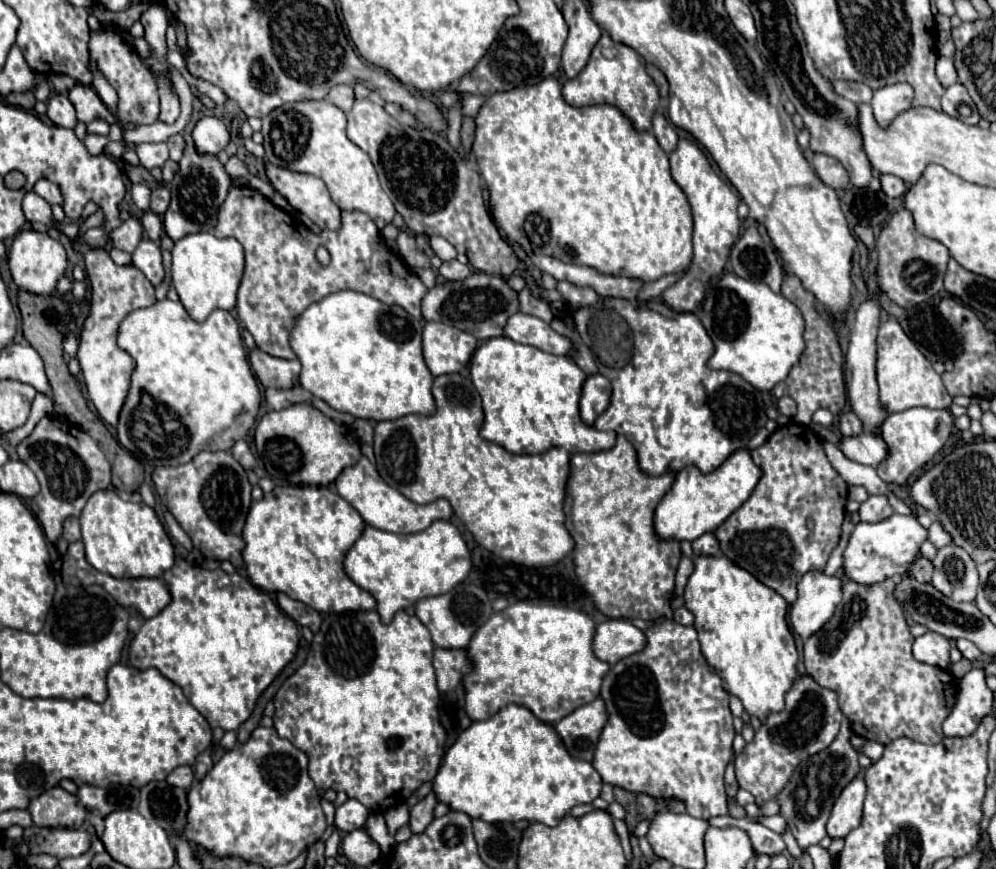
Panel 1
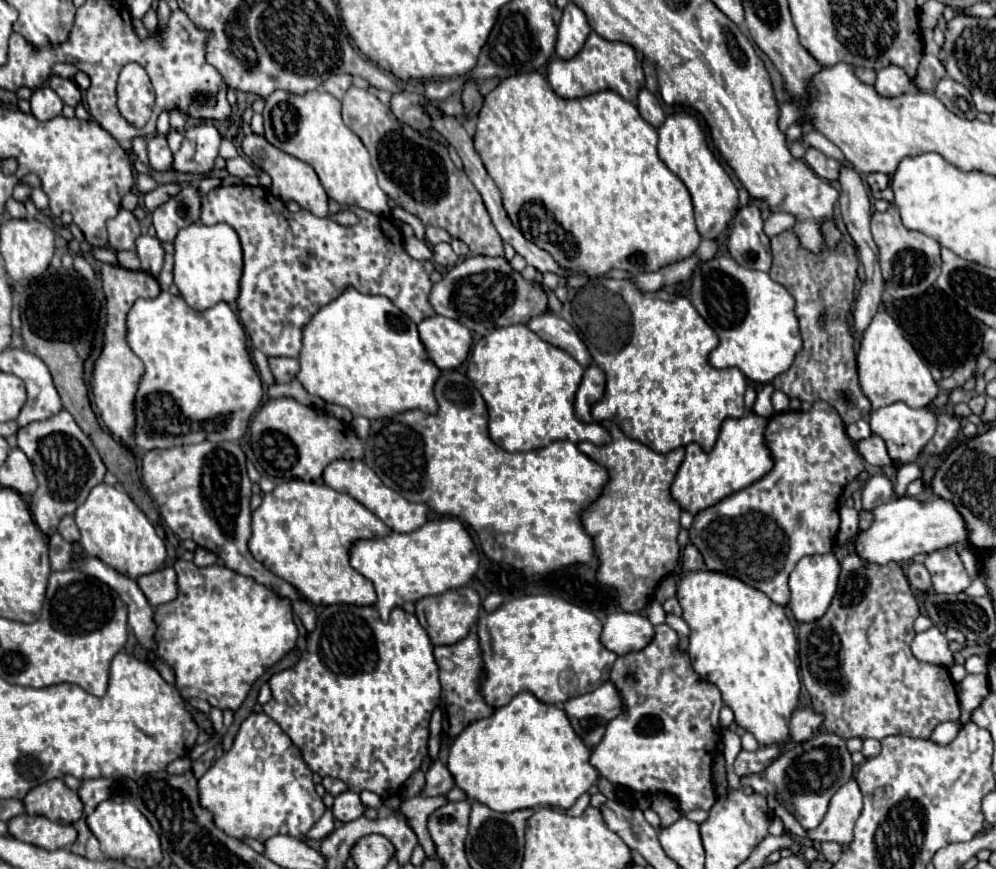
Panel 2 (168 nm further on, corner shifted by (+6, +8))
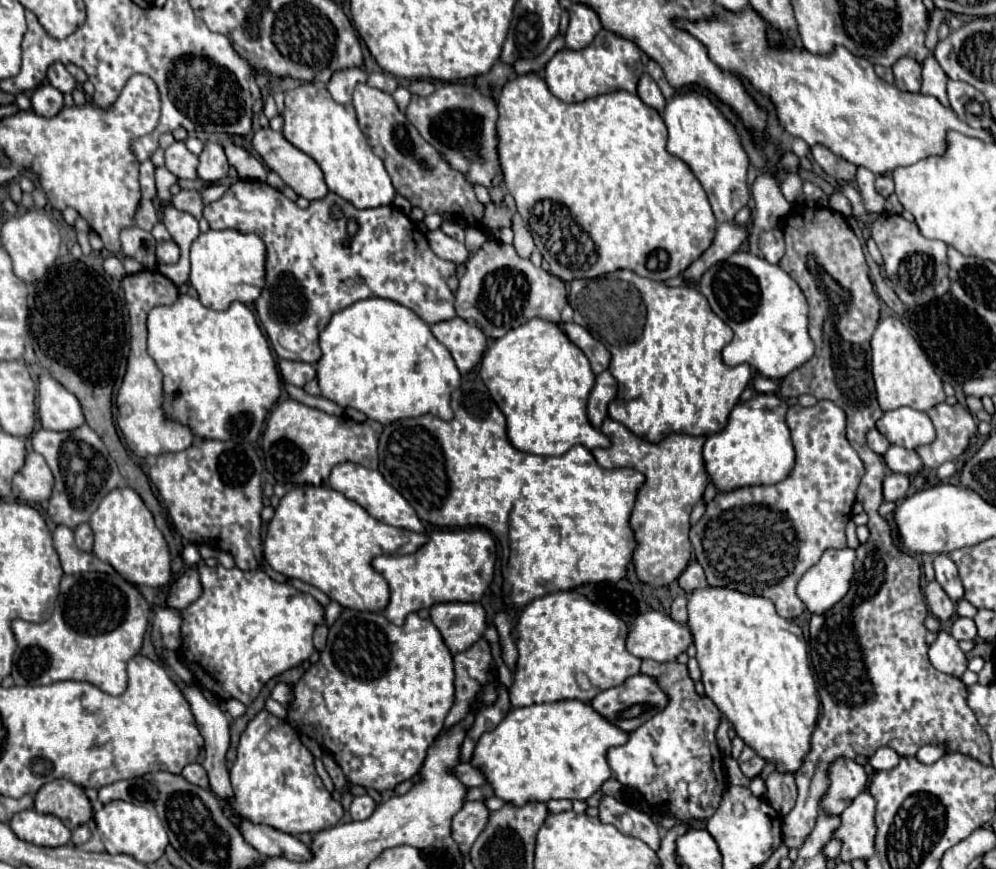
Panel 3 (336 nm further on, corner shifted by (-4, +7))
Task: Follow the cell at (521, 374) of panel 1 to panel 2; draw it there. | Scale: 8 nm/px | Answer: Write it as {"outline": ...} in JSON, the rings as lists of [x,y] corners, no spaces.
{"outline":[[[524,324],[496,328],[488,336],[482,336],[470,356],[468,356],[468,378],[474,382],[478,392],[482,394],[486,408],[488,408],[488,432],[490,438],[508,452],[528,452],[542,446],[548,446],[556,440],[570,440],[578,442],[592,442],[592,444],[608,444],[610,434],[604,426],[592,422],[582,422],[574,414],[574,394],[582,380],[584,368],[564,350],[540,340],[532,330]]]}

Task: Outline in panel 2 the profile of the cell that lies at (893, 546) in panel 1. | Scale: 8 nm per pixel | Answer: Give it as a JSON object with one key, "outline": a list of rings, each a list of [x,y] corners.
{"outline":[[[902,496],[892,498],[888,504],[876,506],[872,510],[872,524],[868,530],[860,530],[854,542],[854,550],[870,564],[888,564],[888,562],[906,562],[916,554],[928,554],[946,546],[952,546],[960,540],[966,540],[964,520],[948,500],[934,498],[930,502],[918,502],[916,498]]]}

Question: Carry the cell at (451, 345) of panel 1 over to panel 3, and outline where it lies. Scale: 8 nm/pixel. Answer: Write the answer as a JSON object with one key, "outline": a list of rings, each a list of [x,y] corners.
{"outline":[[[460,317],[436,323],[432,327],[432,333],[452,353],[460,373],[468,373],[484,355],[484,333]]]}

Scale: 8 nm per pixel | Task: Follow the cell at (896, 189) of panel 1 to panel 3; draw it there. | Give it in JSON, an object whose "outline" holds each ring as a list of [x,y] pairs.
{"outline":[[[880,175],[876,179],[876,191],[882,195],[882,197],[890,197],[894,193],[894,181],[890,175]]]}

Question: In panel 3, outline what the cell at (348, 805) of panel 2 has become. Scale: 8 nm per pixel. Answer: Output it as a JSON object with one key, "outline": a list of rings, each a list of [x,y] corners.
{"outline":[[[360,795],[360,797],[354,797],[350,815],[354,821],[362,821],[362,819],[368,819],[374,813],[374,809],[376,809],[376,801],[370,795]]]}

